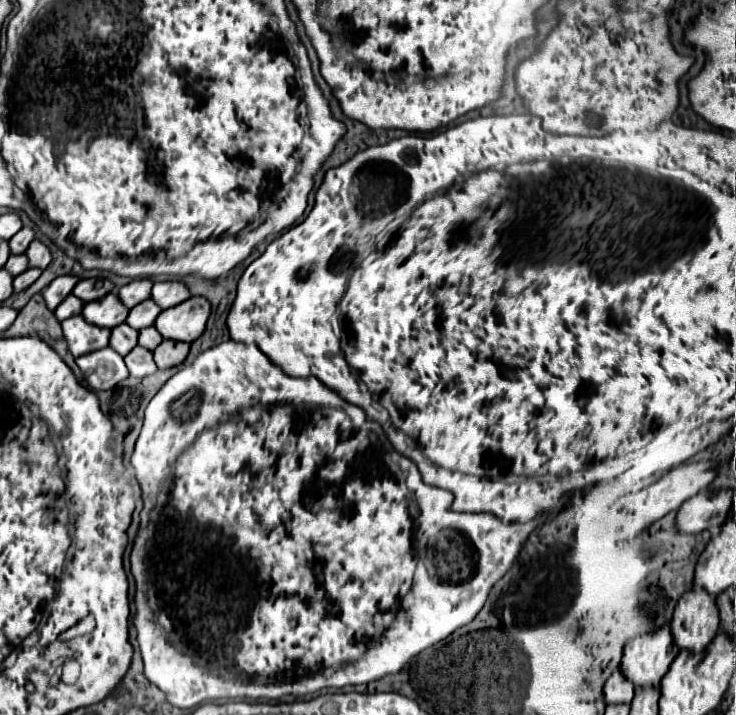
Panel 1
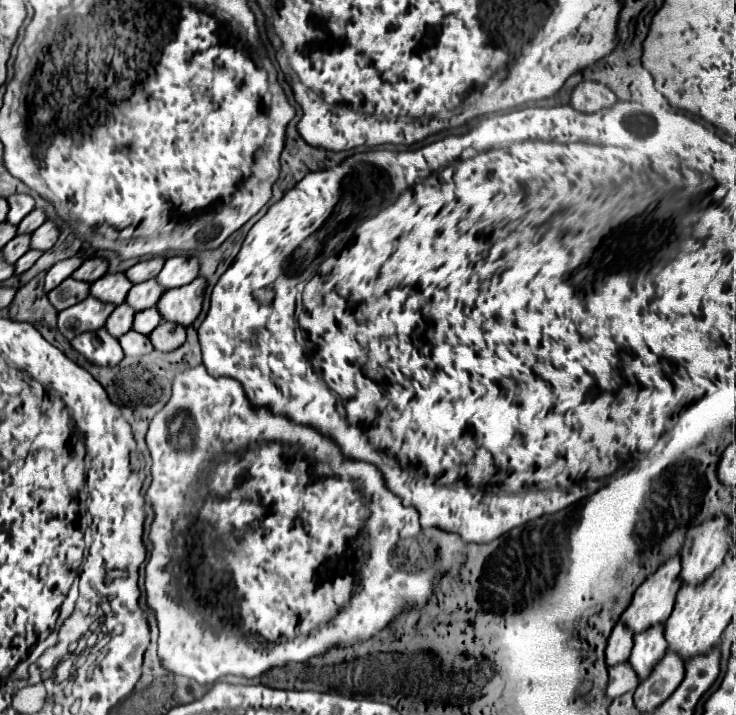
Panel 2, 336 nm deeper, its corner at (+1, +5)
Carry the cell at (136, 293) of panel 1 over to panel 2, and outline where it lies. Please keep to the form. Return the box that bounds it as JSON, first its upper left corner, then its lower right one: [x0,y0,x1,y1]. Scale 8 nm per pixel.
[126,256,166,284]

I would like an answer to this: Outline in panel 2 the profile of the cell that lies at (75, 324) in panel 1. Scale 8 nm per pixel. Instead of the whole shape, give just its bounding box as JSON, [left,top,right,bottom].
[58,296,116,340]

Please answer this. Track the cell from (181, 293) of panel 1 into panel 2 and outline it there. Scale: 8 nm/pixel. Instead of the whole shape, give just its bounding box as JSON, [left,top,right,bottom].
[158,256,198,290]

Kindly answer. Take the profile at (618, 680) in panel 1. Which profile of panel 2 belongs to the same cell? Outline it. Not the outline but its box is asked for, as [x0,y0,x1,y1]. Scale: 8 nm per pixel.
[606,624,632,666]

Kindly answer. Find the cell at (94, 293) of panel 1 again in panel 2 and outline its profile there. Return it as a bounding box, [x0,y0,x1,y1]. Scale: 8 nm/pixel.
[72,258,108,282]

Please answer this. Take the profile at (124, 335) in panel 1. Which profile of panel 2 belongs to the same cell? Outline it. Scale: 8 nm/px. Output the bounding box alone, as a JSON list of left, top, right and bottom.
[106,304,134,338]

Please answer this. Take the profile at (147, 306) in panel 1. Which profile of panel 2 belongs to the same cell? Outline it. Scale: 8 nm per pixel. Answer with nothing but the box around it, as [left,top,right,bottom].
[126,278,164,310]

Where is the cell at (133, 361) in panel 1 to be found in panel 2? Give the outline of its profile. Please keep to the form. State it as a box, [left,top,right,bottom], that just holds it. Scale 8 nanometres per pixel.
[120,330,154,356]

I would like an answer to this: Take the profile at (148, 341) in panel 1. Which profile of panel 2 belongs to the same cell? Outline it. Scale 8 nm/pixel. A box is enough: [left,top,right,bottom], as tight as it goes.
[132,306,162,336]

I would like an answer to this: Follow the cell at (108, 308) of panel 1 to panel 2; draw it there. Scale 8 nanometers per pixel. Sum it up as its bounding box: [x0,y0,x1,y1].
[90,272,132,306]

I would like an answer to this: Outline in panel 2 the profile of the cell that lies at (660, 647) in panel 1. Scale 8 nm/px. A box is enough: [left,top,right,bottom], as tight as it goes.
[620,556,680,634]

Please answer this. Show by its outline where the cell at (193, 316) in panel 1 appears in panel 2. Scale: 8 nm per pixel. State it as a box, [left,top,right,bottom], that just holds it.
[158,276,206,326]

